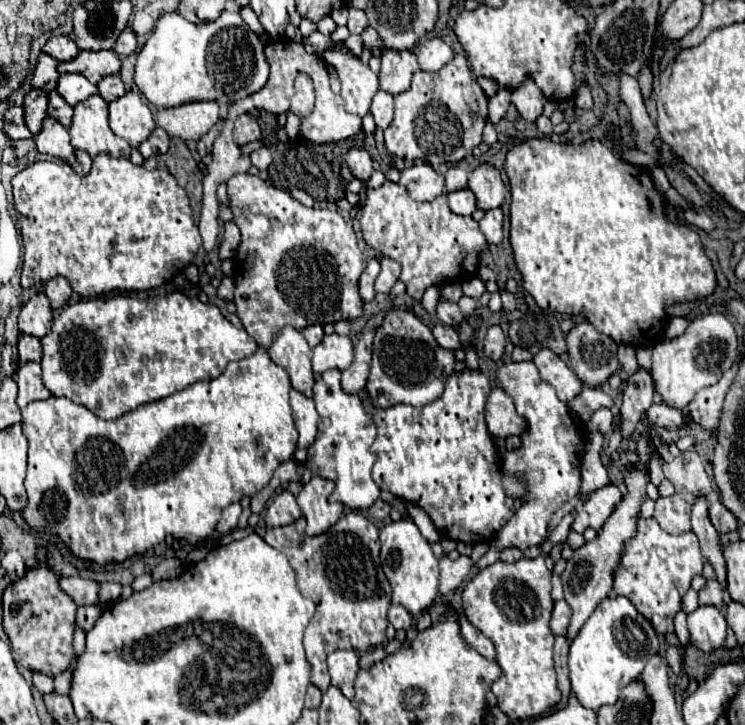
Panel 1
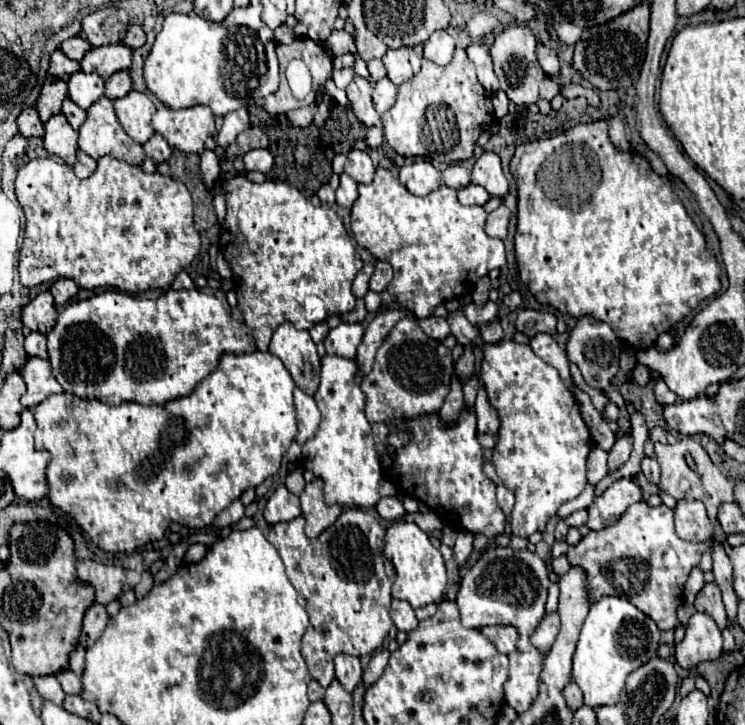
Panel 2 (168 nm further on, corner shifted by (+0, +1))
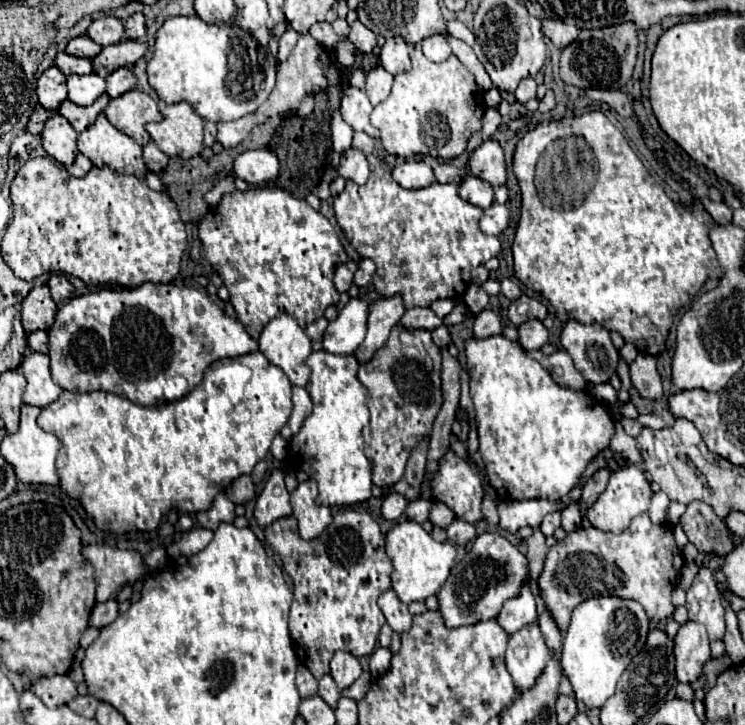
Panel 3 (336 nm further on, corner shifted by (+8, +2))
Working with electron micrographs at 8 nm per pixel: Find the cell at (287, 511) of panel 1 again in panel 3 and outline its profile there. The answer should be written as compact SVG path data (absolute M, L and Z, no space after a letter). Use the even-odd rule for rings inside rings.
M278 468L270 474L262 494L258 496L254 516L258 526L266 528L274 520L286 518L290 514L292 514L292 506L290 506L290 494L284 486L284 468Z

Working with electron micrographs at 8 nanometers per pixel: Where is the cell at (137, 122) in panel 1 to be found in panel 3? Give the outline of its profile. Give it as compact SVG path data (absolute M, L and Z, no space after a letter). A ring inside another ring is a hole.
M130 90L118 98L112 98L104 110L106 118L120 132L128 134L140 146L148 142L146 124L160 120L158 104L140 90Z

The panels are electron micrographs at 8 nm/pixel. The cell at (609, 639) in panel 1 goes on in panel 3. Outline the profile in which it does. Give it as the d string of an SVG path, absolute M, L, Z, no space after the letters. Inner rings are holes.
M618 596L588 598L574 608L570 626L564 634L560 666L572 684L576 700L582 700L588 708L604 706L614 694L616 682L626 666L646 644L648 624L646 610L638 602L622 600Z

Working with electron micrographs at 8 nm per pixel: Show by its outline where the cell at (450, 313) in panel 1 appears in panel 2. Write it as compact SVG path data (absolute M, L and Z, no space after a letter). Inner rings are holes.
M462 311L450 313L448 323L452 329L452 335L462 345L474 345L480 347L484 353L482 359L482 371L480 379L484 381L484 389L488 395L490 405L500 415L500 429L498 429L498 441L492 449L492 465L496 467L498 477L502 483L514 493L516 503L512 509L512 535L518 537L530 537L536 531L544 531L548 519L556 515L556 509L578 497L586 487L586 459L592 451L594 443L590 437L590 431L580 415L578 403L568 387L564 387L564 381L560 379L558 371L544 363L540 357L534 355L534 351L528 345L516 343L516 341L500 341L500 343L484 343L480 331L476 325L472 325Z

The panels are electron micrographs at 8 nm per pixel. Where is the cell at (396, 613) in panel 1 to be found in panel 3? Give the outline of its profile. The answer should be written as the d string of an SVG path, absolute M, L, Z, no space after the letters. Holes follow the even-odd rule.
M392 590L384 592L384 594L378 598L378 606L380 606L380 610L384 612L386 622L390 624L390 628L392 628L394 632L402 634L402 632L408 630L408 626L412 624L412 616L410 616L410 612L408 612L408 606L406 606L404 602L400 602Z

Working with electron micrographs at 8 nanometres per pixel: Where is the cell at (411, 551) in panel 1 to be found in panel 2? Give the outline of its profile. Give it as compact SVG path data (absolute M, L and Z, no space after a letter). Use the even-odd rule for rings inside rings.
M406 521L392 523L384 537L384 553L396 567L396 581L392 585L394 599L408 601L414 609L428 605L428 603L442 601L442 595L448 583L446 563L440 551L430 543L428 535L416 523L406 523Z

